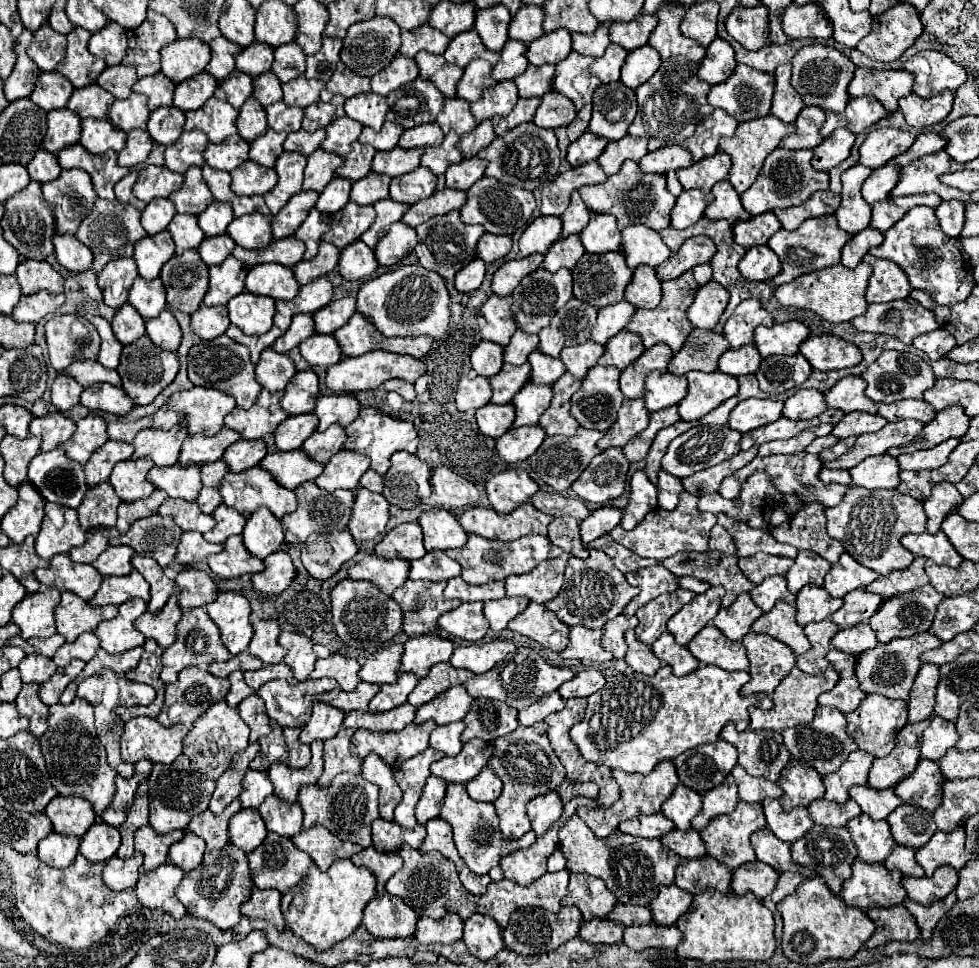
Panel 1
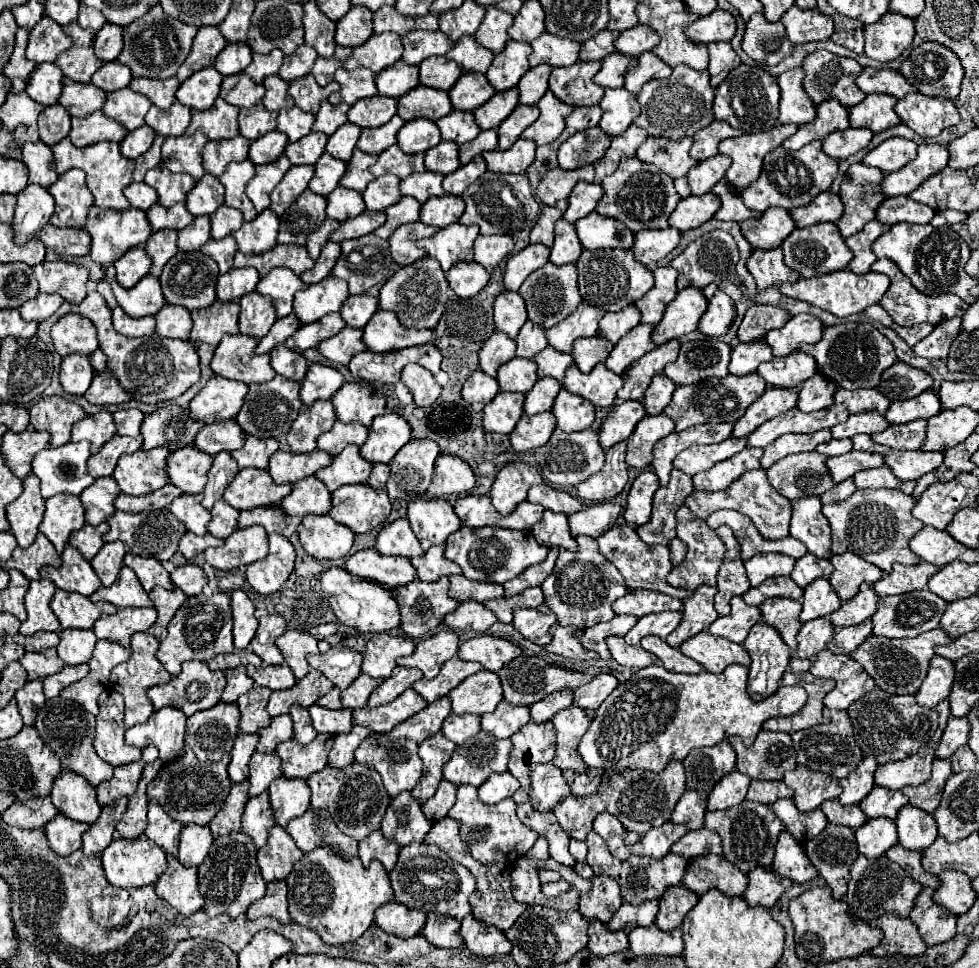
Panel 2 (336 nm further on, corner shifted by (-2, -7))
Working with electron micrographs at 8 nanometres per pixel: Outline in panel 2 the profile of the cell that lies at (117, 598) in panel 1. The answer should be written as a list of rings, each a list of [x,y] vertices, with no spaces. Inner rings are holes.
[[[122,567],[118,579],[110,587],[100,587],[90,595],[92,601],[108,601],[116,607],[154,607],[148,593],[140,587],[136,573],[130,567]]]

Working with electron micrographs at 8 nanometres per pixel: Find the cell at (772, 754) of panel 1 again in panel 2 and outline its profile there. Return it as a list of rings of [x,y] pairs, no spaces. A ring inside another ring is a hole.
[[[760,731],[756,741],[746,747],[740,737],[730,737],[738,761],[736,769],[758,781],[780,781],[786,771],[792,771],[796,763],[796,749],[788,733]]]

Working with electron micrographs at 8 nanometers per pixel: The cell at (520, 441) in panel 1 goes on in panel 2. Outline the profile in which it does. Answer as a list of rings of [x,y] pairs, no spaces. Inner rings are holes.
[[[550,411],[540,415],[522,415],[516,429],[510,433],[510,443],[514,451],[530,451],[548,443],[554,429],[556,419]]]

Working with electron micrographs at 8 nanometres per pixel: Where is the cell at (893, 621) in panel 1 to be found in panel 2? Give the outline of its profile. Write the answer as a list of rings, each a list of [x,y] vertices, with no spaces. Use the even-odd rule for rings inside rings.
[[[928,589],[910,591],[910,593],[902,593],[902,595],[892,595],[892,597],[880,597],[878,611],[872,615],[874,635],[900,639],[900,637],[916,637],[920,633],[936,629],[940,625],[940,617],[944,615],[946,605],[948,603],[944,599],[930,593]]]

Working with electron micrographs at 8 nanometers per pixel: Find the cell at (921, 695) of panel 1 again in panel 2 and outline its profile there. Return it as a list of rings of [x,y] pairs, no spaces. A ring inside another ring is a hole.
[[[934,655],[930,659],[930,669],[928,675],[916,693],[916,699],[922,707],[934,709],[942,699],[950,695],[954,681],[954,663],[950,659],[944,659],[940,655]]]

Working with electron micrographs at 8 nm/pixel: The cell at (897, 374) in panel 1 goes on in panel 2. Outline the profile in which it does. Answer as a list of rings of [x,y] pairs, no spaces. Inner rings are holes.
[[[896,361],[892,367],[888,367],[882,373],[882,381],[880,381],[880,391],[890,399],[890,401],[904,401],[904,399],[912,399],[916,395],[920,395],[922,391],[930,389],[934,383],[934,379],[922,371],[922,369],[914,369],[904,361]]]

